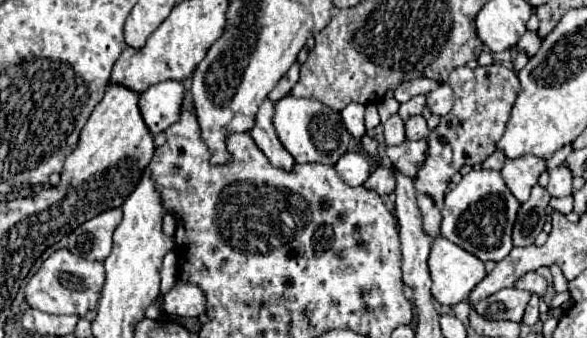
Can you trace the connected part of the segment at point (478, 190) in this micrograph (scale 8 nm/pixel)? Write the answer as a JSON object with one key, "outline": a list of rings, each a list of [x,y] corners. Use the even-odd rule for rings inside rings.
{"outline":[[[472,169],[446,195],[442,209],[442,237],[470,251],[482,261],[502,261],[502,257],[506,257],[514,247],[510,235],[518,207],[520,203],[510,189],[506,189],[506,183],[498,171]]]}

